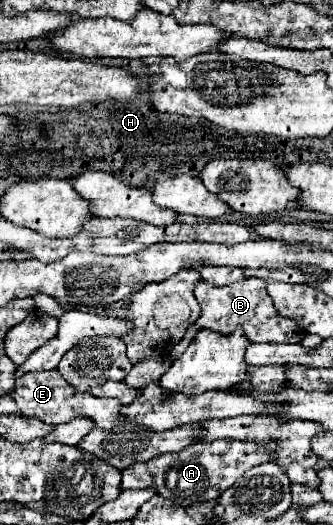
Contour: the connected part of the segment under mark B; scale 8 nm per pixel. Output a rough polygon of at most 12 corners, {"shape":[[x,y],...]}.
{"shape":[[201,281],[201,317],[171,351],[177,359],[199,329],[253,343],[300,344],[303,335],[273,307],[265,281],[215,287]]}

